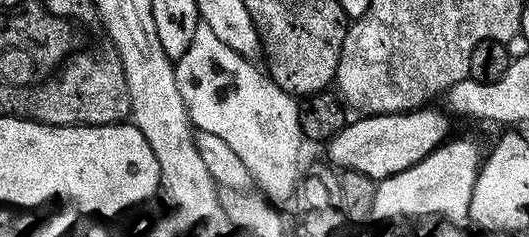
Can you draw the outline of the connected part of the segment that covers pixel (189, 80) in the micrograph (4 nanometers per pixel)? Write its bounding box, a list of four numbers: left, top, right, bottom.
[175,23,304,201]

